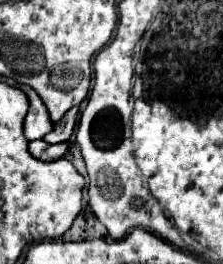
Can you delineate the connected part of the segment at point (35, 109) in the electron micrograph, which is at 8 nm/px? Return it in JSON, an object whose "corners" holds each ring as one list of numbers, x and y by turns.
{"corners":[[19,85,19,87,29,97,29,113,25,117,25,137,27,137,27,141,43,139,53,127,51,119,49,119,49,113,43,107,43,101,39,99,39,95,31,87,27,87,27,85]]}

